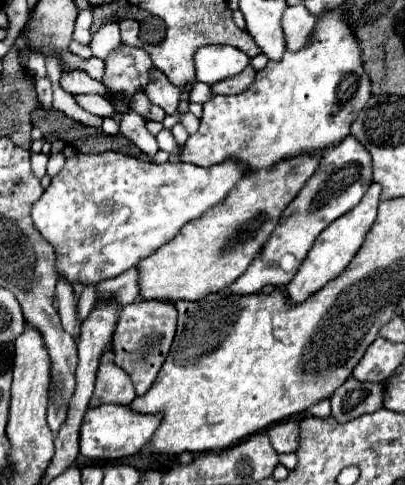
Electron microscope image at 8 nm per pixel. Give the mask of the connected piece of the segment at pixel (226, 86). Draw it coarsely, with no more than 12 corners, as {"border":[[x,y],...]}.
{"border":[[247,66],[241,74],[225,78],[211,86],[217,94],[239,94],[255,78],[255,70]]}

